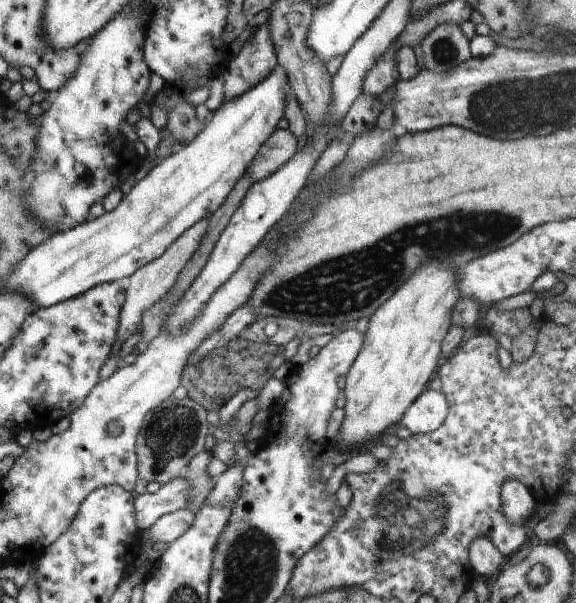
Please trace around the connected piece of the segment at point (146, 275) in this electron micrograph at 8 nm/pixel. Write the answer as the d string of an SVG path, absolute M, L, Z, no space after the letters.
M208 219L206 221L198 221L196 225L192 225L190 229L187 229L180 237L177 237L174 243L157 260L141 267L136 273L125 279L125 301L120 311L118 331L116 331L116 339L122 340L121 345L136 331L139 331L143 313L163 299L166 293L174 287L178 273L184 269L186 263L196 253L196 249L198 249L207 231Z

